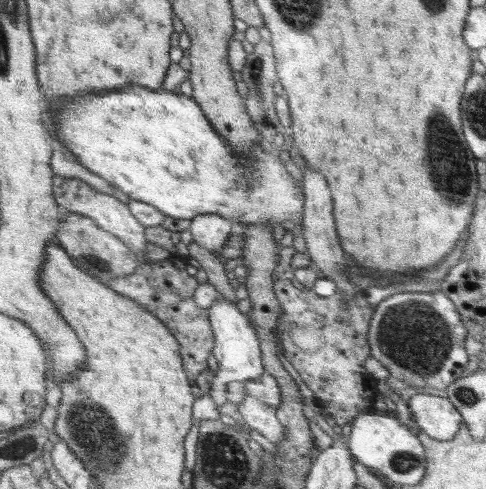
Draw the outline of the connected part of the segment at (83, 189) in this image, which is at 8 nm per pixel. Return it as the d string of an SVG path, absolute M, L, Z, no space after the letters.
M56 176L55 178L55 195L62 211L79 213L95 220L101 228L104 228L104 231L109 231L112 232L112 235L119 236L131 251L136 253L136 256L144 256L147 243L146 228L136 219L136 216L131 214L130 205L122 203L112 195L105 195L95 191L84 181L68 179L62 176Z

